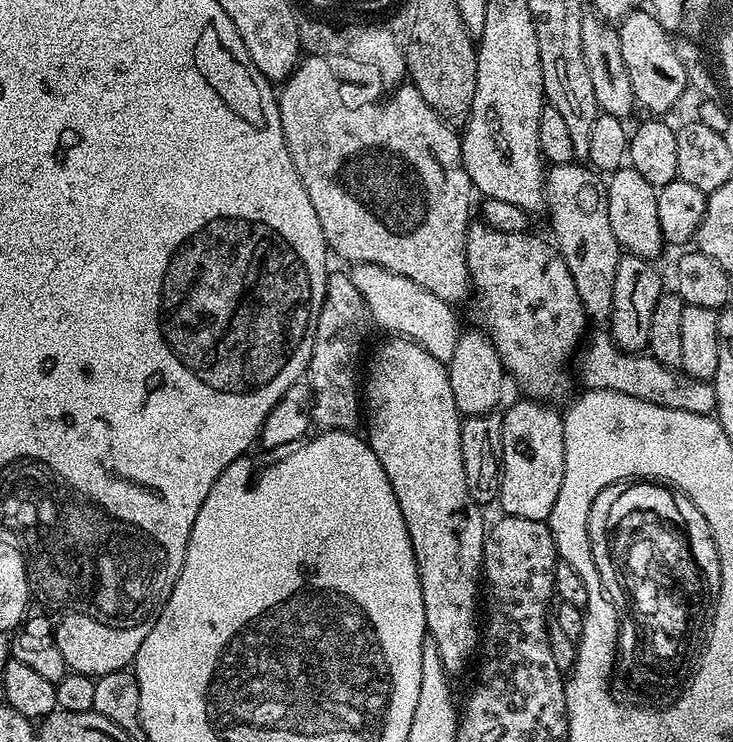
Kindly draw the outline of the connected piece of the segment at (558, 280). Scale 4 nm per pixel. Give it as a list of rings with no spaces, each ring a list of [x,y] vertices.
[[[482,222],[469,223],[466,242],[468,277],[472,279],[474,300],[476,296],[479,327],[492,339],[507,375],[516,379],[525,397],[556,402],[552,400],[560,400],[568,392],[568,363],[571,360],[573,363],[585,339],[584,327],[590,324],[590,317],[584,311],[578,286],[574,286],[574,278],[570,278],[570,270],[559,251],[547,239],[544,241],[542,237],[532,235],[531,231],[502,234],[502,230],[488,228]]]

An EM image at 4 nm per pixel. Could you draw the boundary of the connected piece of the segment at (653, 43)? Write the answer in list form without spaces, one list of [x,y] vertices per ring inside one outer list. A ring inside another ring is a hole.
[[[637,10],[625,16],[619,21],[620,49],[622,50],[622,62],[626,62],[626,74],[630,74],[630,86],[636,95],[636,103],[642,109],[649,108],[649,113],[665,114],[672,110],[682,98],[684,92],[689,91],[690,85],[686,70],[682,68],[681,59],[675,53],[673,37],[652,16],[651,11]]]

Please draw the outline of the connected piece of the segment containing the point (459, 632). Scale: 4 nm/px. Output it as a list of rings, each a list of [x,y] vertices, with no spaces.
[[[388,338],[376,352],[372,365],[367,365],[366,379],[362,384],[362,396],[366,401],[368,445],[378,454],[390,486],[394,486],[394,498],[402,510],[406,530],[410,534],[410,546],[418,566],[418,578],[422,586],[422,606],[426,610],[427,635],[438,646],[438,658],[450,674],[460,672],[477,655],[482,635],[478,627],[478,597],[482,592],[484,567],[484,534],[486,523],[481,505],[470,498],[466,490],[466,470],[462,466],[462,442],[460,426],[462,417],[454,402],[454,390],[450,390],[450,378],[445,361],[426,354],[422,346],[413,340]]]

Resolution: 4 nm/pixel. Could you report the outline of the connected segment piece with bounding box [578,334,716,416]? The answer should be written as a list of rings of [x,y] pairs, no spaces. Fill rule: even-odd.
[[[611,335],[591,336],[587,337],[586,343],[578,352],[580,380],[585,389],[609,388],[615,392],[630,394],[630,398],[638,398],[642,402],[654,402],[654,406],[670,410],[690,410],[690,414],[711,416],[715,413],[716,391],[711,382],[690,378],[683,370],[662,366],[662,362],[658,362],[651,354],[623,352]]]

